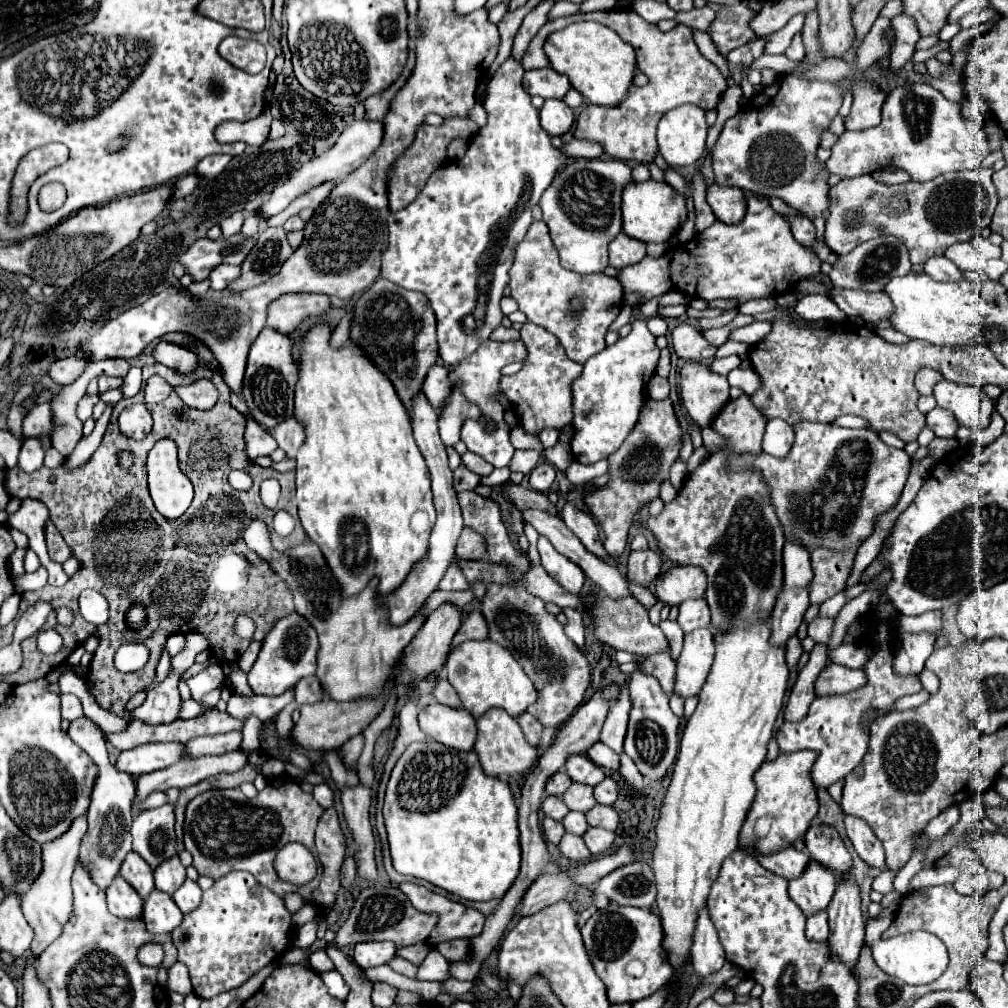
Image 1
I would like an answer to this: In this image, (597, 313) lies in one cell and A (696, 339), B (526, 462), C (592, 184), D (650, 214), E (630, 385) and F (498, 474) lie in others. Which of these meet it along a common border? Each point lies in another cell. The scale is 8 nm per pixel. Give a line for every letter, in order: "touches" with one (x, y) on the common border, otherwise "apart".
A: apart
B: apart
C: touches (558, 254)
D: apart
E: touches (594, 354)
F: apart

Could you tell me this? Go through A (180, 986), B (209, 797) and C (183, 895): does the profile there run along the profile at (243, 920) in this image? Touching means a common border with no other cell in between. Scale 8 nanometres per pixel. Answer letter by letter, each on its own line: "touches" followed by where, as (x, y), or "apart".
A: touches (188, 974)
B: touches (255, 878)
C: touches (196, 906)

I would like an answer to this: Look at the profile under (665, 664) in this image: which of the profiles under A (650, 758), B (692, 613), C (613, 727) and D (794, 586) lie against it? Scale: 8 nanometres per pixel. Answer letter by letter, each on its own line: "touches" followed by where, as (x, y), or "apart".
A: touches (656, 679)
B: apart
C: apart
D: apart

